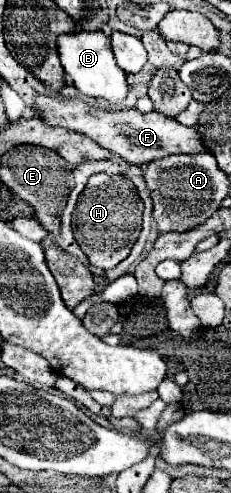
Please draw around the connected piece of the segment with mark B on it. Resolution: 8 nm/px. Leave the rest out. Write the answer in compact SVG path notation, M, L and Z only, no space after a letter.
M104 33L64 35L58 41L58 53L60 53L62 67L66 69L66 75L70 75L74 87L82 95L86 95L90 99L100 99L100 101L108 103L110 107L116 107L126 99L126 95L128 95L126 73L116 65L110 39Z

